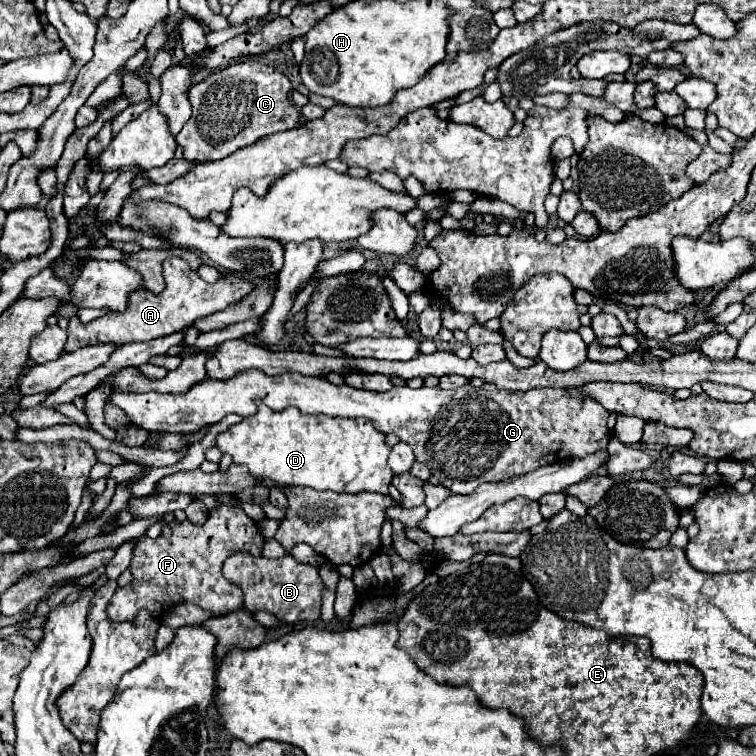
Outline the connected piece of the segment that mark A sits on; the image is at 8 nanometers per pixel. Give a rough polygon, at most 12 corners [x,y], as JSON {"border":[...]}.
{"border":[[165,260],[165,290],[123,312],[69,320],[65,352],[181,332],[253,292],[237,274],[205,282]]}

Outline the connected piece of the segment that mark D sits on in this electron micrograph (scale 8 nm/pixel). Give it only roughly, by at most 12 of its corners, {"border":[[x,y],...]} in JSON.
{"border":[[289,406],[215,448],[279,486],[387,494],[385,434]]}

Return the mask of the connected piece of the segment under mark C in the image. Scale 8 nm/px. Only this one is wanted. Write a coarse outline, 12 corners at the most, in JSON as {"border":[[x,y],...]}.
{"border":[[233,64],[193,84],[183,158],[221,160],[295,128],[285,72]]}

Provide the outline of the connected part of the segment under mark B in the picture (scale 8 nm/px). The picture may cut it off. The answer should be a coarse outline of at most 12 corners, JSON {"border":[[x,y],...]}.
{"border":[[237,552],[223,576],[245,608],[289,624],[321,616],[319,570]]}

